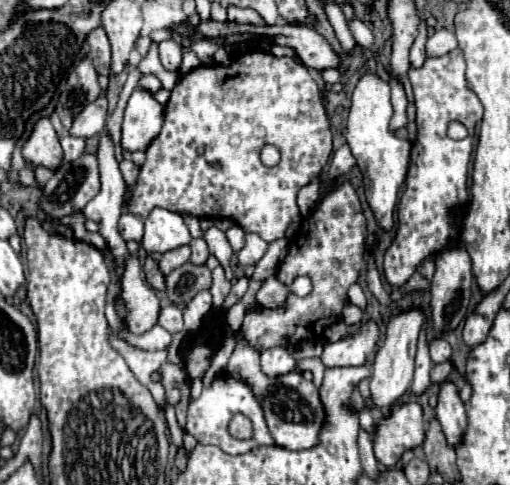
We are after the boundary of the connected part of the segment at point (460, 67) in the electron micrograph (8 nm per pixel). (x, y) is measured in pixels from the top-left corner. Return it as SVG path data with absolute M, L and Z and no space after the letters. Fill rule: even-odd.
M452 49L440 57L426 57L420 69L410 67L408 79L416 99L418 137L412 147L412 161L406 177L404 193L398 201L398 231L392 247L384 255L384 275L390 285L404 285L422 259L440 253L460 233L454 209L468 203L466 179L472 155L474 127L482 119L478 97L466 87L466 63L462 49ZM460 121L468 129L468 137L454 141L446 135L448 123Z

